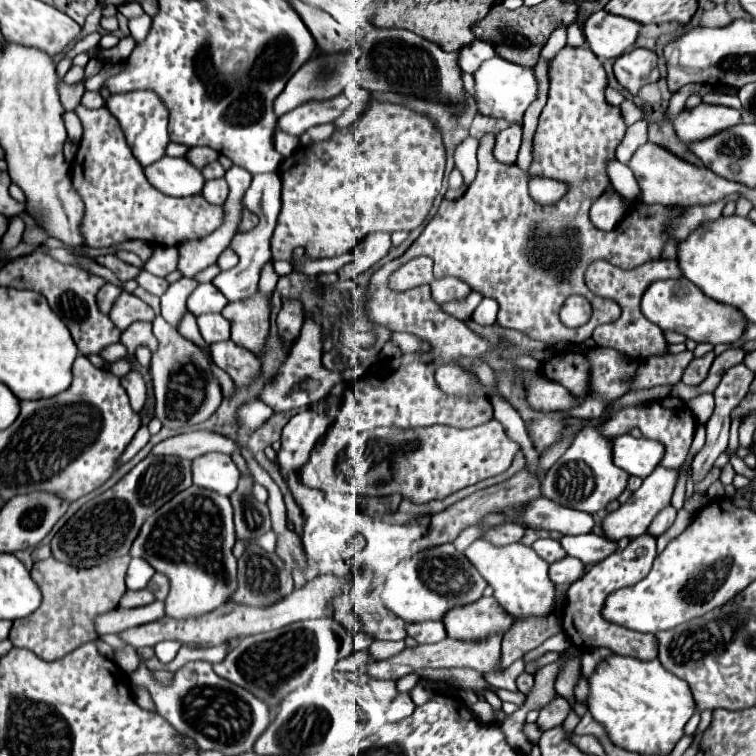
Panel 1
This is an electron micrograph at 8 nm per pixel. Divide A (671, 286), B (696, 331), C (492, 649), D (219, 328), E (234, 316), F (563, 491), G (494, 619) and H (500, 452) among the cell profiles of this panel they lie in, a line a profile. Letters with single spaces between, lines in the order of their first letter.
A B
C
D
E
F
G
H

